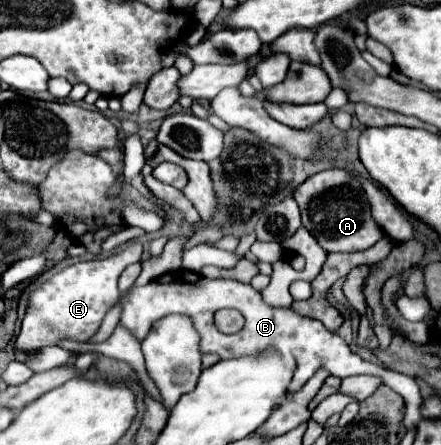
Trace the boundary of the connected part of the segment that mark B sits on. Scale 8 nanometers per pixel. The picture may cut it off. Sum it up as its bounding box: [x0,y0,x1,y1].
[119,269,423,429]

